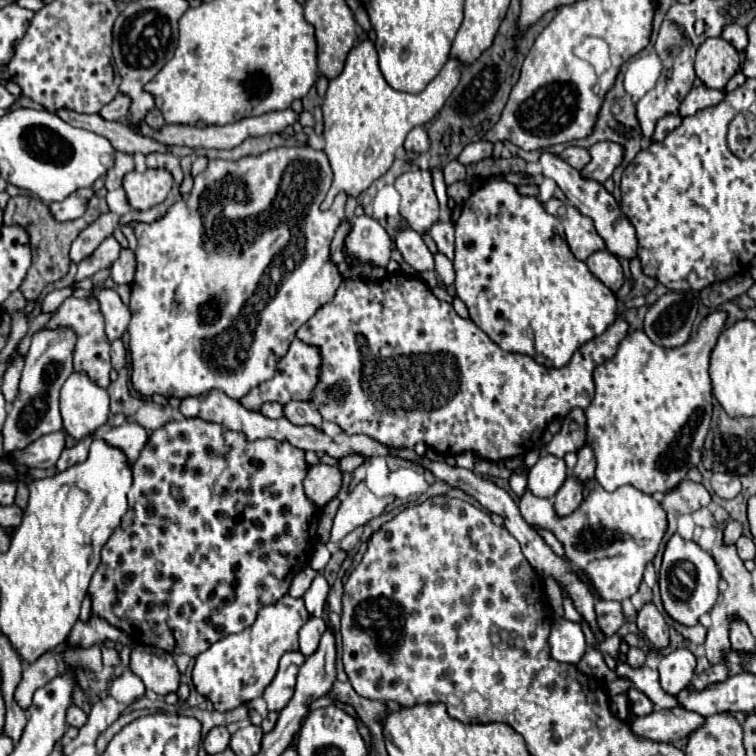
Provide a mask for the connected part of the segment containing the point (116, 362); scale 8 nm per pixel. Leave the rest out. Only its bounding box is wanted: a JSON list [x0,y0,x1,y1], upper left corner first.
[111,341,127,371]

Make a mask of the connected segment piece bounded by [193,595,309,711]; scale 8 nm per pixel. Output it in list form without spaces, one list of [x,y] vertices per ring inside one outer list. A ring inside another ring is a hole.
[[[285,595],[281,601],[263,607],[251,627],[243,629],[241,633],[227,635],[197,655],[193,667],[195,689],[209,697],[217,711],[229,711],[261,697],[265,687],[273,681],[283,653],[299,651],[297,633],[307,621],[309,613],[303,599],[295,599],[291,595]]]

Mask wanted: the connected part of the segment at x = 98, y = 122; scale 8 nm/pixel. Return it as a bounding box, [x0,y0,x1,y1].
[57,109,169,155]

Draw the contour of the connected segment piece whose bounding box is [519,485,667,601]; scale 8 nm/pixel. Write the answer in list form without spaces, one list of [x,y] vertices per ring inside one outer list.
[[[595,485],[585,495],[583,503],[567,517],[559,517],[549,499],[535,497],[531,491],[525,491],[519,499],[519,509],[529,525],[539,525],[555,533],[563,543],[567,557],[587,573],[597,593],[607,601],[623,601],[637,593],[645,567],[659,551],[659,543],[667,529],[667,517],[661,503],[631,485],[623,485],[613,493]]]

